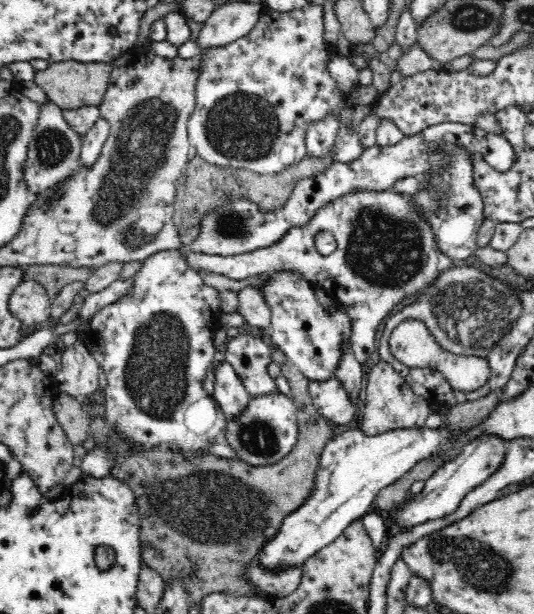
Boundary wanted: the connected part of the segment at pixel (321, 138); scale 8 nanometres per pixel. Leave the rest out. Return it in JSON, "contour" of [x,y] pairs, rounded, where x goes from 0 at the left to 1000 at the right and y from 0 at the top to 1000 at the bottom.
{"contour":[[[622,186],[612,187],[603,197],[584,199],[573,208],[575,254],[610,259],[618,239],[625,236],[629,217],[633,217],[633,195]]]}

